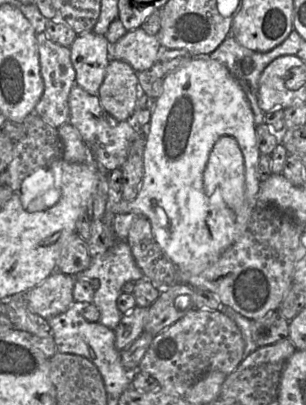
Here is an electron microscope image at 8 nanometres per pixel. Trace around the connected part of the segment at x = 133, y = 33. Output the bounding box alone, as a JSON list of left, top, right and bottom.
[109,27,161,72]

